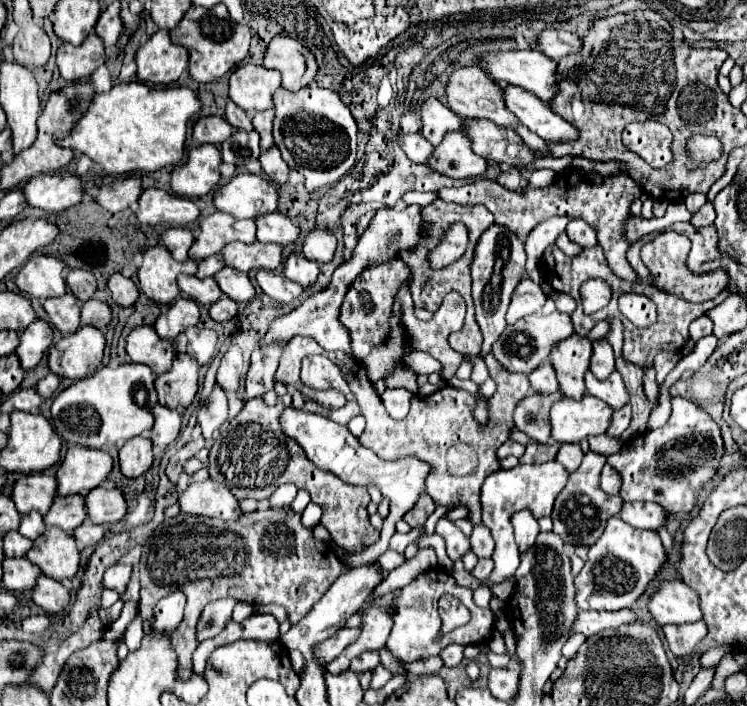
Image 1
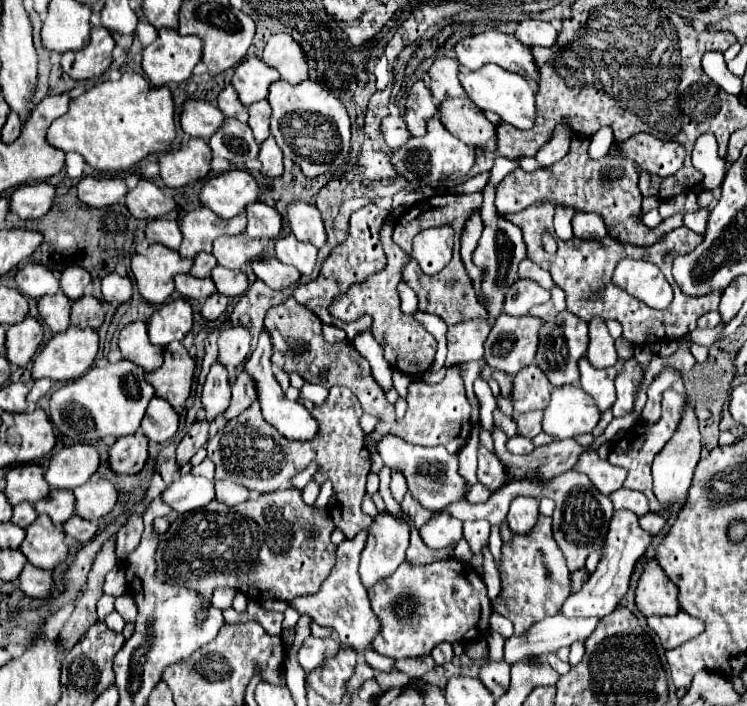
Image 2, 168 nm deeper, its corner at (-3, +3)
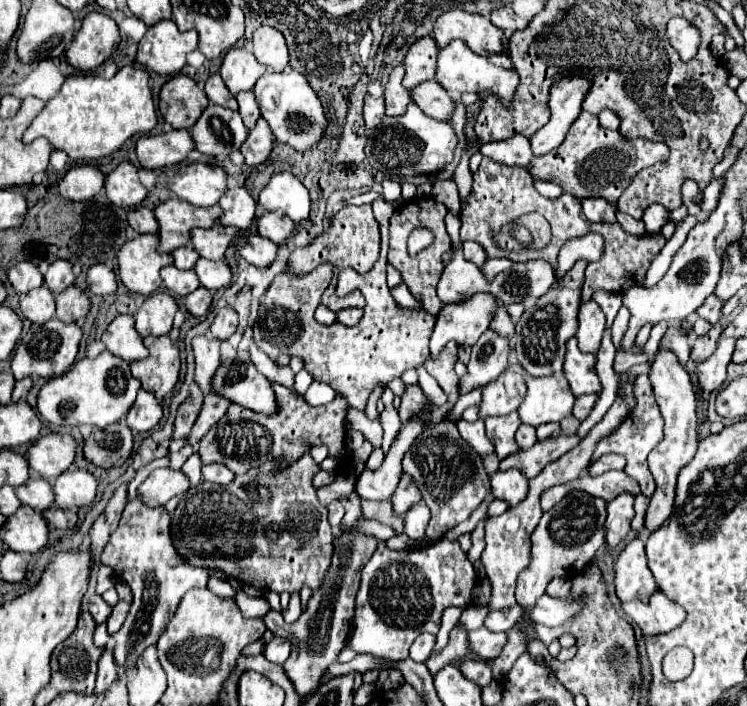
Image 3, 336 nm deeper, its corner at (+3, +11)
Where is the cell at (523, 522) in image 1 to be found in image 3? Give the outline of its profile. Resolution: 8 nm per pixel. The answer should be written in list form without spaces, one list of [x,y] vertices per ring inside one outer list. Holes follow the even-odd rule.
[[[519,469],[497,471],[491,477],[491,491],[495,499],[505,501],[509,507],[517,505],[527,495],[527,479]]]

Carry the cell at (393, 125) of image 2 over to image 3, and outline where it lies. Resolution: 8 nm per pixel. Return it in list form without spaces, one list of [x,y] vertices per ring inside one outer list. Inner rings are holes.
[[[367,95],[367,97],[365,97],[363,117],[365,117],[365,123],[367,123],[369,129],[375,129],[377,125],[381,125],[381,121],[383,121],[383,117],[385,117],[385,101]]]

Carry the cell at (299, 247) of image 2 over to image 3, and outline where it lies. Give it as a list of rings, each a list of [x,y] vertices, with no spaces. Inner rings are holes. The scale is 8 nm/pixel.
[[[261,213],[257,217],[257,231],[261,237],[267,237],[275,241],[277,245],[283,245],[295,231],[295,223],[285,217],[283,213]]]

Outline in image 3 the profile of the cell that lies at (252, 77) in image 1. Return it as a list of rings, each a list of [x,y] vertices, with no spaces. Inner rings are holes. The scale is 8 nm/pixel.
[[[239,47],[229,49],[223,61],[225,65],[221,65],[219,75],[233,95],[241,91],[253,91],[253,85],[265,73],[265,65],[261,65],[253,53]]]

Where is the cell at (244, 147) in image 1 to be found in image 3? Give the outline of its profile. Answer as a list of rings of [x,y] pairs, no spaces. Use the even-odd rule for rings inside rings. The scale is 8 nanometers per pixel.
[[[209,103],[209,107],[191,129],[197,151],[213,157],[237,151],[241,143],[245,143],[247,133],[249,131],[245,129],[237,111],[225,109],[215,103]]]

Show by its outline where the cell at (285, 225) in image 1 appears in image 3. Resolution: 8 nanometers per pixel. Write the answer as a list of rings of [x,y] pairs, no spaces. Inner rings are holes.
[[[243,187],[227,191],[221,197],[219,205],[223,209],[223,215],[221,215],[223,225],[233,225],[233,227],[239,227],[241,231],[247,231],[257,219],[257,215],[255,215],[257,203],[249,195],[249,191]]]

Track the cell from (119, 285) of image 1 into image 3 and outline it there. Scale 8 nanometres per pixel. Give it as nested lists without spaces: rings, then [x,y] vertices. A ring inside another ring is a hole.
[[[93,265],[87,273],[87,289],[93,295],[113,295],[117,291],[117,277],[105,265]]]

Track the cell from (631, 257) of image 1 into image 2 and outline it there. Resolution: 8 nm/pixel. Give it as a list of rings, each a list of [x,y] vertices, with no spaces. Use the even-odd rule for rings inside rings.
[[[537,201],[531,207],[519,211],[519,213],[499,215],[499,217],[515,223],[523,231],[523,241],[525,241],[525,247],[527,247],[527,257],[531,261],[535,261],[539,267],[543,267],[545,271],[551,273],[555,285],[559,285],[565,291],[565,295],[567,295],[567,309],[571,309],[571,313],[575,313],[577,317],[583,317],[585,321],[591,321],[591,317],[595,317],[595,315],[601,315],[603,319],[615,319],[615,321],[619,321],[623,325],[623,335],[629,341],[633,341],[635,345],[643,345],[643,335],[647,335],[647,333],[655,333],[659,339],[677,341],[679,337],[691,333],[697,327],[697,319],[703,313],[715,311],[717,305],[719,305],[719,299],[721,299],[719,293],[711,293],[707,297],[687,297],[687,295],[683,295],[681,289],[677,287],[673,275],[671,275],[673,259],[683,255],[683,253],[689,253],[691,249],[695,249],[695,245],[699,245],[699,241],[703,241],[701,235],[689,231],[687,227],[679,227],[679,229],[664,235],[663,239],[655,243],[655,245],[644,248],[628,244],[623,245],[623,243],[619,243],[613,237],[605,237],[601,241],[571,237],[569,241],[561,241],[561,239],[555,236],[553,227],[554,206],[549,201]],[[543,229],[547,229],[557,241],[558,248],[555,255],[545,253],[543,247],[541,247],[541,233],[543,233]],[[645,256],[659,260],[659,263],[655,263],[655,265],[661,269],[661,273],[671,283],[673,293],[675,293],[673,303],[667,309],[663,309],[663,311],[647,307],[643,301],[635,299],[625,289],[617,287],[613,283],[613,279],[611,279],[615,263],[619,259],[628,257],[641,260]],[[605,263],[611,263],[611,265],[605,265]],[[591,295],[595,295],[593,301],[591,301]]]

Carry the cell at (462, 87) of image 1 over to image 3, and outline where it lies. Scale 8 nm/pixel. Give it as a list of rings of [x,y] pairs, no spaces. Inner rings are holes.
[[[433,37],[419,39],[405,57],[405,87],[413,89],[425,81],[433,81],[437,71],[437,45]]]

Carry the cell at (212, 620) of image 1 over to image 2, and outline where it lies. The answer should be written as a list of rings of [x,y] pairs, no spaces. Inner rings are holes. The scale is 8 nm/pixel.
[[[215,589],[213,591],[213,605],[217,607],[217,609],[227,609],[227,607],[231,607],[231,601],[233,601],[233,597],[235,597],[235,589]]]

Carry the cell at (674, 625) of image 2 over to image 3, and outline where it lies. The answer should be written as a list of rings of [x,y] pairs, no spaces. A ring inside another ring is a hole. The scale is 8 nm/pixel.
[[[657,591],[649,599],[649,603],[635,599],[635,601],[621,603],[621,607],[643,629],[645,635],[669,633],[669,631],[677,629],[687,617],[685,609],[681,605],[677,605],[675,601],[667,599],[661,591]]]

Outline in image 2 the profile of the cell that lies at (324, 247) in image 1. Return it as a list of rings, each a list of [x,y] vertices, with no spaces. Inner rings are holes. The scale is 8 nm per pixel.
[[[293,199],[287,205],[287,221],[295,237],[299,241],[311,241],[315,247],[325,245],[325,229],[319,209],[313,203],[307,203],[303,199]]]

